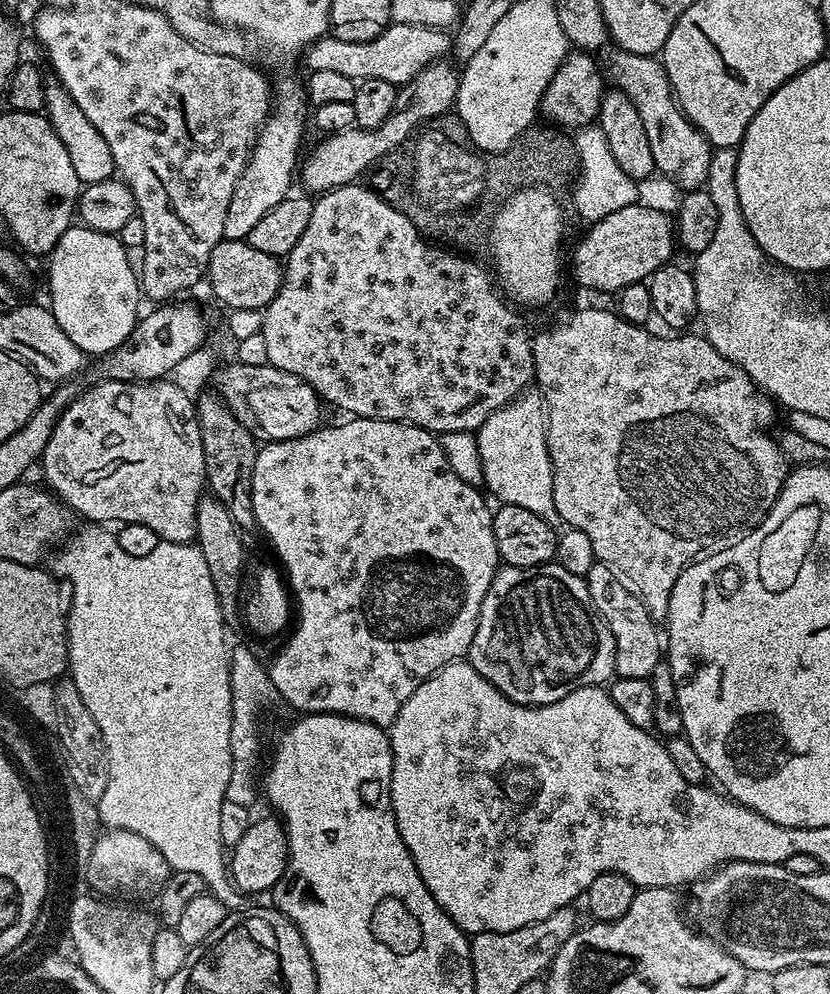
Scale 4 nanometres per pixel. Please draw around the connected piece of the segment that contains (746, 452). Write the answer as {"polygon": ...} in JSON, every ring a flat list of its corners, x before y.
{"polygon":[[580,308,577,312,570,313,561,324,556,324,553,328,546,329,545,332,535,333,532,336,532,353,534,354,534,366,536,367,534,384,540,395,544,397,544,406,548,409,548,453,550,454,552,473,554,474,552,493,554,494,556,513,564,519,567,527,574,530,582,530,582,534,586,534,586,538,590,538,590,546,594,546,594,554,597,561,604,564,614,574,614,578,618,578,618,582,622,582,622,586,626,586,626,590,630,590,630,594,634,594,643,602,646,610,652,615,653,620,660,622,667,617,670,590,674,590,674,582,678,582,678,574,682,574,682,570,687,564,692,563,693,560,712,556,715,552,721,552,722,550,730,550,730,546,738,546,738,542,742,542,742,538,746,538,746,534,750,534,756,529,768,517,768,511,774,506,778,494,784,488,784,479,788,477,790,468,784,459,783,452,780,450,779,443,774,439,774,436,771,436,764,429,771,426,772,419,775,418,776,412,778,413,777,405,772,397,760,391,752,383,751,378,746,374,746,370,742,370,734,362,722,358,722,354,718,354,718,350,714,350,714,346,703,335,684,336,688,334,668,334,672,336,655,336,654,333,647,332,649,330,647,327,632,324,615,311,612,312,607,312,604,308]]}

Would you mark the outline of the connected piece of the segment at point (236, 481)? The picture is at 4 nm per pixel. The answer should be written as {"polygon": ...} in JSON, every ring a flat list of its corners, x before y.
{"polygon":[[212,390,203,391,196,400,196,417,202,434,202,450,206,458,206,488,225,507,237,526,255,525,254,502,252,501,252,479,254,462,258,451,257,437,226,406,219,394]]}

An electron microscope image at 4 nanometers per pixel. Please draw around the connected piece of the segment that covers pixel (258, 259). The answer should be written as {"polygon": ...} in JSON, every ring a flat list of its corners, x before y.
{"polygon":[[225,240,218,242,210,254,210,262,206,273,206,284,212,287,212,292,225,304,225,309,231,310,254,310,259,308,263,310,268,303,278,294,278,290,284,281,284,264,279,259,263,250,254,250,247,240]]}

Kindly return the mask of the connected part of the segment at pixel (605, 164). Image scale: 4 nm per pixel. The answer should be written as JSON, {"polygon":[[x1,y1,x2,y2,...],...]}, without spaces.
{"polygon":[[589,126,579,129,578,132,578,179,574,184,574,212,577,217,588,220,587,222,595,222,606,218,606,214,614,214,614,210,622,210,626,206,637,203,636,188,637,181,630,178,630,174,626,174,626,170,622,170,622,166,618,166,617,159,610,152,610,145,606,142,606,134,602,134,602,130,598,126]]}

